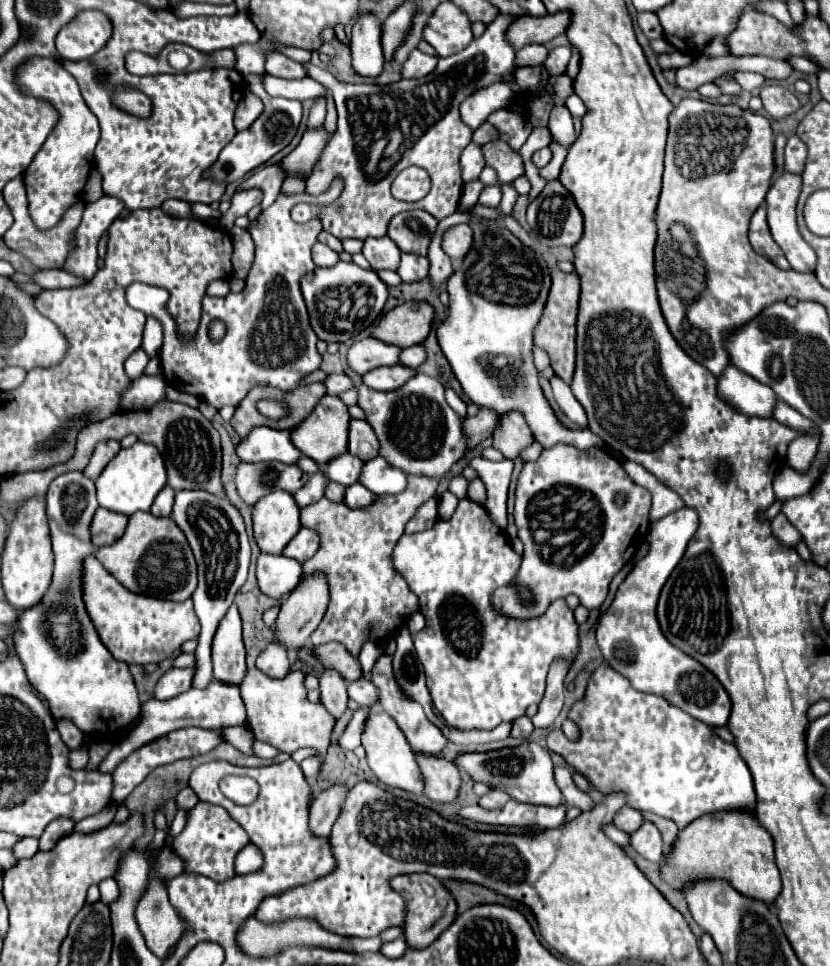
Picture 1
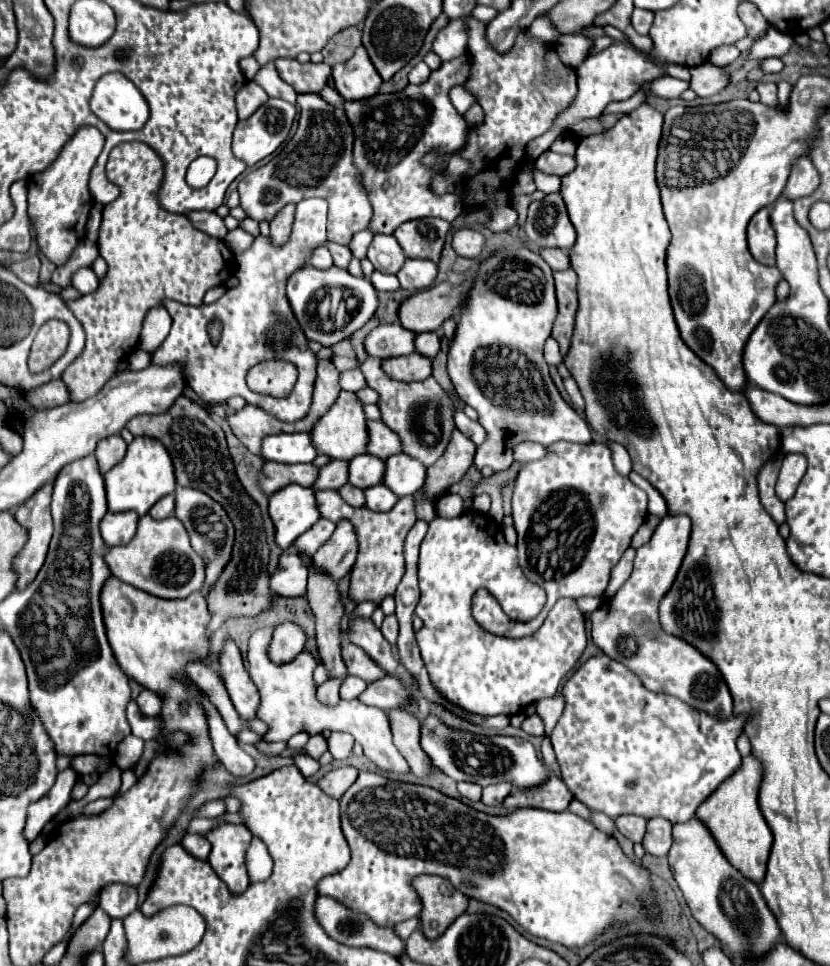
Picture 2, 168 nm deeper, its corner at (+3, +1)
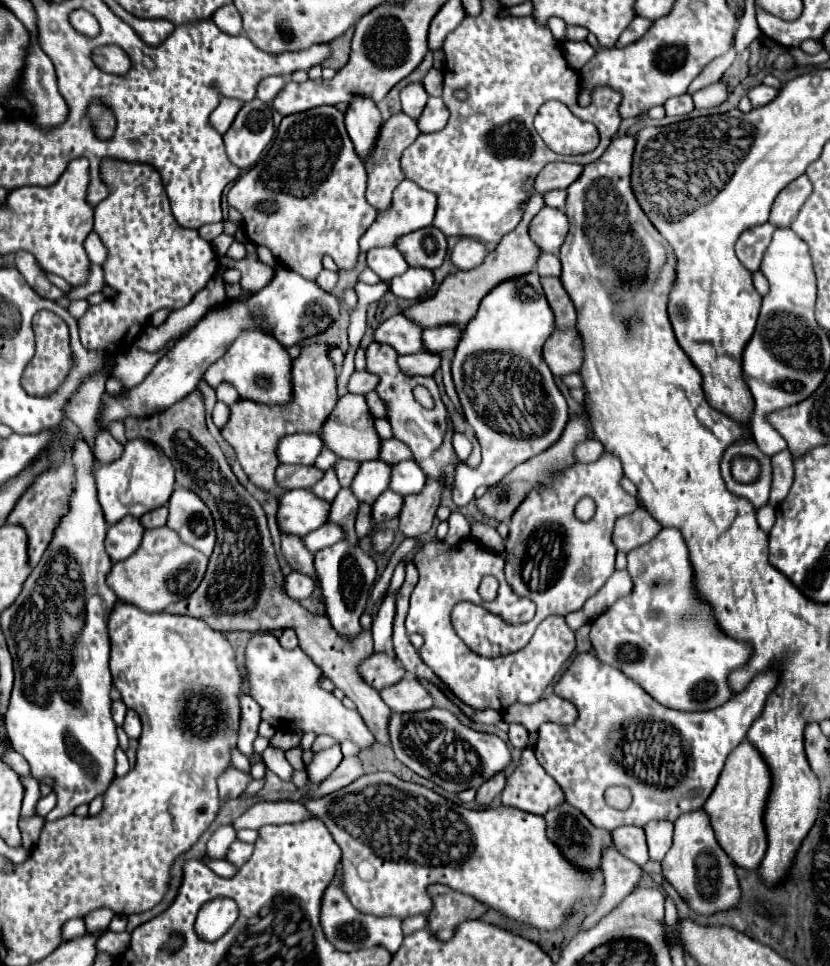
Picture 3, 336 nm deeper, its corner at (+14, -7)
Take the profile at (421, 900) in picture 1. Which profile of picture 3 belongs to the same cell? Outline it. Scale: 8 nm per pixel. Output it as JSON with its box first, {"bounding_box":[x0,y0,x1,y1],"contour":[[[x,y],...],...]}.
{"bounding_box":[427,884,487,942],"contour":[[[431,884],[427,888],[427,894],[433,900],[433,908],[427,916],[427,924],[431,934],[441,942],[449,940],[461,922],[475,920],[487,910],[471,896],[453,892],[451,888],[445,888],[441,884]]]}

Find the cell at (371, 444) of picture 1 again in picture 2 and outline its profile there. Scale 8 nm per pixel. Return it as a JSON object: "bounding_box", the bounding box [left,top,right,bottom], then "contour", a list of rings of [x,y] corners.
{"bounding_box":[368,420,402,460],"contour":[[[368,420],[368,438],[370,438],[368,454],[372,454],[372,456],[386,460],[388,456],[402,452],[400,436],[396,436],[384,422]]]}

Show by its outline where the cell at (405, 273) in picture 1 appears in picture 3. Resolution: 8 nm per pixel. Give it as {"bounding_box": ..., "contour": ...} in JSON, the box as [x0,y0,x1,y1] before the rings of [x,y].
{"bounding_box":[391,268,433,300],"contour":[[[409,268],[391,280],[391,292],[405,300],[421,300],[433,286],[433,272],[425,268]]]}

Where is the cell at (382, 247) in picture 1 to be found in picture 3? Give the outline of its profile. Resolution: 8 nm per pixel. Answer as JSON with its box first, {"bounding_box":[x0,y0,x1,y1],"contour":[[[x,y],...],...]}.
{"bounding_box":[367,246,409,282],"contour":[[[379,246],[367,252],[367,266],[385,282],[405,272],[409,266],[393,246]]]}

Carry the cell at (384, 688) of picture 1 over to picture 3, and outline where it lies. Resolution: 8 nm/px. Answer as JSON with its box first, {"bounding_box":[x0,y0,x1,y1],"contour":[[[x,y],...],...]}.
{"bounding_box":[315,542,377,638],"contour":[[[337,542],[315,554],[315,570],[321,582],[321,594],[325,598],[327,616],[331,620],[331,626],[343,638],[357,638],[363,632],[359,624],[359,616],[365,610],[365,602],[371,594],[375,574],[377,574],[377,566],[373,558],[365,554],[359,546],[349,548],[347,544]]]}

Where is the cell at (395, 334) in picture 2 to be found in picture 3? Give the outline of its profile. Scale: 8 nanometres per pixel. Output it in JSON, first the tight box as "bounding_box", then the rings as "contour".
{"bounding_box":[373,314,423,354],"contour":[[[395,314],[375,330],[373,340],[377,344],[393,346],[395,352],[399,354],[413,354],[423,350],[421,332],[423,332],[421,326],[409,322],[403,314]]]}

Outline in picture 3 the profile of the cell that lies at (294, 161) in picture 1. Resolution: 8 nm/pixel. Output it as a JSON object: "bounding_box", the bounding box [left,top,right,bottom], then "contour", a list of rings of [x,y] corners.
{"bounding_box":[227,106,377,280],"contour":[[[317,106],[305,112],[289,114],[281,120],[277,136],[267,154],[245,174],[241,174],[227,194],[229,206],[237,208],[243,216],[245,236],[253,244],[267,246],[273,256],[293,272],[315,280],[321,272],[321,256],[329,254],[335,264],[349,270],[357,262],[359,238],[373,224],[377,210],[365,200],[367,172],[347,136],[343,112],[335,106]]]}

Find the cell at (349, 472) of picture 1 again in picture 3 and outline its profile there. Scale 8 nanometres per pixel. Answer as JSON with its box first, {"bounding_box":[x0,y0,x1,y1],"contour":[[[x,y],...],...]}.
{"bounding_box":[351,460,389,504],"contour":[[[381,460],[363,462],[351,482],[351,492],[359,502],[371,504],[389,486],[389,466]]]}

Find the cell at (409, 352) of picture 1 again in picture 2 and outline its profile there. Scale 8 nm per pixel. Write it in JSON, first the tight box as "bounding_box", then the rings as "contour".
{"bounding_box":[416,332,440,358],"contour":[[[422,332],[416,336],[416,352],[434,358],[440,352],[440,336],[436,332]]]}

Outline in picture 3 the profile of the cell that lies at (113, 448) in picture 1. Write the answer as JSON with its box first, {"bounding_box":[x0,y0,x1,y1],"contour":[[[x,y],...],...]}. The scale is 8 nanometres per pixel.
{"bounding_box":[93,432,123,464],"contour":[[[101,432],[95,438],[95,446],[93,446],[93,456],[99,464],[109,464],[115,462],[123,452],[123,446],[109,434],[109,432]]]}

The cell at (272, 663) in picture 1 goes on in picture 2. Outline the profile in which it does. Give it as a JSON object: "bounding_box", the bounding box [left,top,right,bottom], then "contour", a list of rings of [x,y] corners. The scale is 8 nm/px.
{"bounding_box":[270,622,306,664],"contour":[[[284,622],[274,630],[274,638],[270,644],[270,658],[276,664],[286,664],[294,660],[294,656],[304,648],[306,634],[294,622]]]}

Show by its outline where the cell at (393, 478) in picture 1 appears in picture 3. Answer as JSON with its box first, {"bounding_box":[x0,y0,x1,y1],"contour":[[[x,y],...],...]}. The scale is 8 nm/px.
{"bounding_box":[389,460,425,496],"contour":[[[403,460],[403,462],[391,466],[389,490],[397,492],[401,496],[407,496],[407,494],[421,492],[423,484],[425,484],[425,474],[417,466],[415,460]]]}

